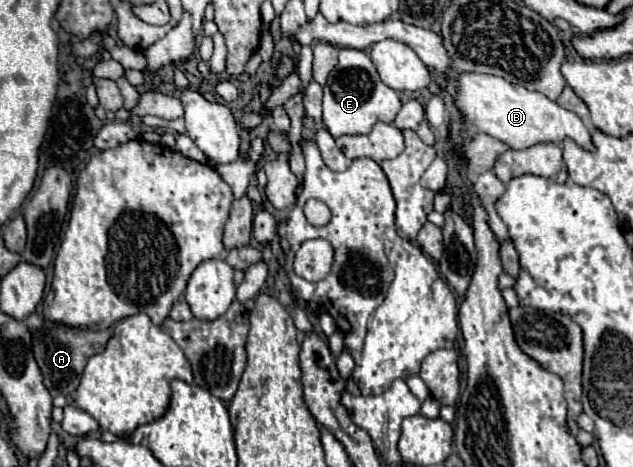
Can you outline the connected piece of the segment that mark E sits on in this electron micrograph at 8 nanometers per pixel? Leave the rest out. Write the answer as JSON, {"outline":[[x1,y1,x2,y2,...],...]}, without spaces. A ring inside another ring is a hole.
{"outline":[[339,49,339,65,329,73,323,87,323,123,327,131,335,139,341,135,367,135,377,121,393,123,399,109,401,99,379,79,369,55,359,49]]}

